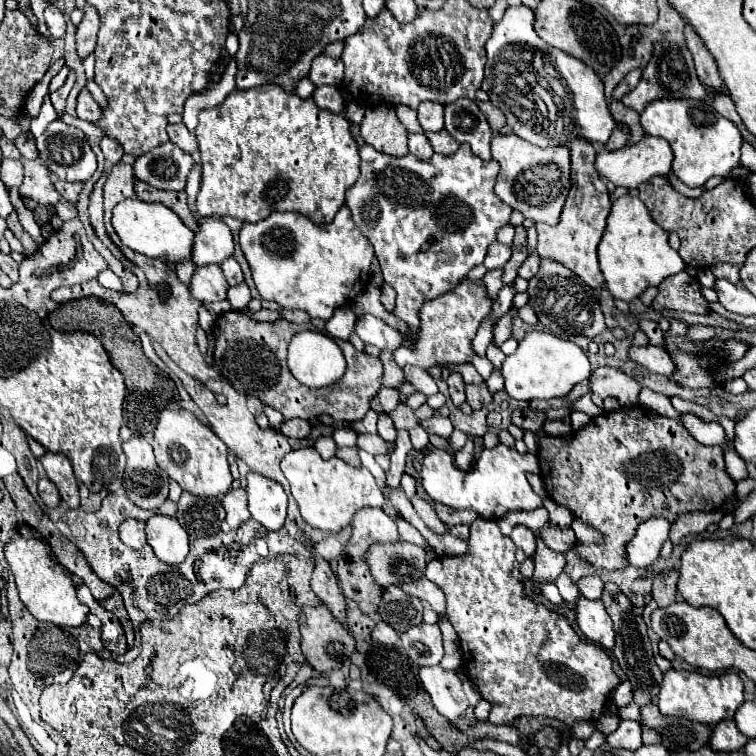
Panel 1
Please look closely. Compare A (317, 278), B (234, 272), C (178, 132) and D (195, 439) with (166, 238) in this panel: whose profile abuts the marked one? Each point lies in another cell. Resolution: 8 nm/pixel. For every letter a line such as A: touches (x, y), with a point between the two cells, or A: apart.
A: apart
B: apart
C: apart
D: apart

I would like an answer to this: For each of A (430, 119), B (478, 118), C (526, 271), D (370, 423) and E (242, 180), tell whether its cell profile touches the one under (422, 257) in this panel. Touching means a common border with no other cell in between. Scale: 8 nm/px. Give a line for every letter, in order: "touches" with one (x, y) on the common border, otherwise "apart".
A: apart
B: touches (474, 153)
C: apart
D: apart
E: touches (358, 175)

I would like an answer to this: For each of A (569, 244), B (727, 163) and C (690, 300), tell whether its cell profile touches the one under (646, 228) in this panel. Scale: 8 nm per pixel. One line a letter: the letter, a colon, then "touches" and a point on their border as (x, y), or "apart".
A: touches (600, 241)
B: apart
C: touches (670, 275)

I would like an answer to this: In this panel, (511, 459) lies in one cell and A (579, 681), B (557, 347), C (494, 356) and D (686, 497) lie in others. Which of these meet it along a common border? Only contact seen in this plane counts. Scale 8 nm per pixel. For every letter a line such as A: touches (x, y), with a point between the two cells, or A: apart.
A: touches (488, 518)
B: apart
C: apart
D: touches (538, 462)

